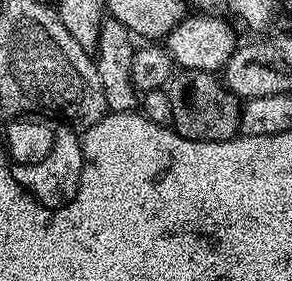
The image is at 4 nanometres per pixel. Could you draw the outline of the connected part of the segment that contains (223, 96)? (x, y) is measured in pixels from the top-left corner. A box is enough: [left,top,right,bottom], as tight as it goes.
[168,69,242,141]

